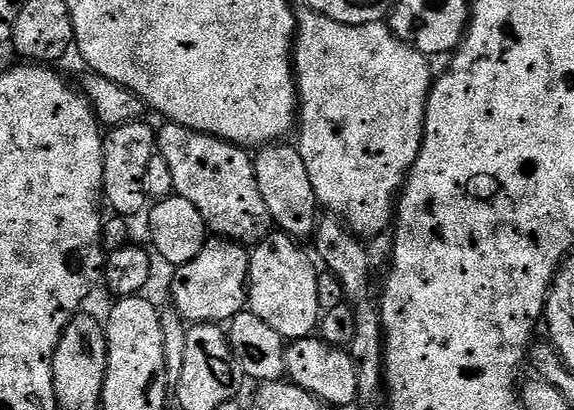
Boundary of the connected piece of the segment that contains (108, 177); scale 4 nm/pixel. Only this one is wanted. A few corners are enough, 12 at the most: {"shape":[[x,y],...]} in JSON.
{"shape":[[134,120],[103,138],[103,199],[116,216],[148,211],[157,132]]}

